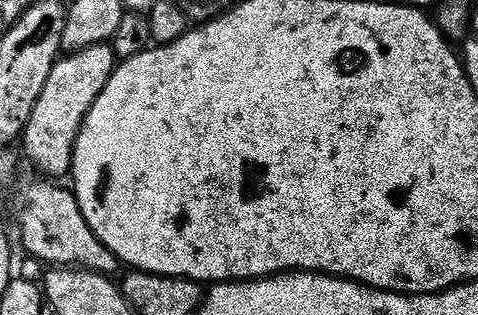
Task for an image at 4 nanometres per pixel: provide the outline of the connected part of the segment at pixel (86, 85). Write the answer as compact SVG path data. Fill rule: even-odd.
M107 43L90 45L90 49L74 51L56 60L50 69L46 89L42 89L42 97L38 97L38 105L34 105L34 113L30 113L30 121L22 136L24 151L29 161L40 170L37 172L48 177L67 176L71 172L76 139L82 125L117 66L116 54Z

